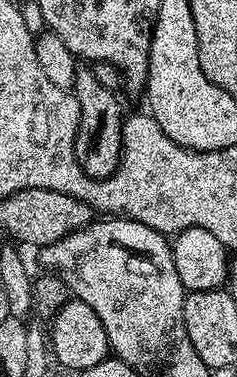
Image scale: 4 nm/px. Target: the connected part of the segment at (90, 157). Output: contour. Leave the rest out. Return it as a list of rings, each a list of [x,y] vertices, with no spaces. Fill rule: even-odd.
[[[90,64],[79,65],[72,93],[80,104],[80,124],[74,141],[78,163],[84,168],[84,172],[93,178],[112,176],[122,159],[124,113],[122,114],[122,106],[118,103],[119,95],[96,80],[96,73]]]

